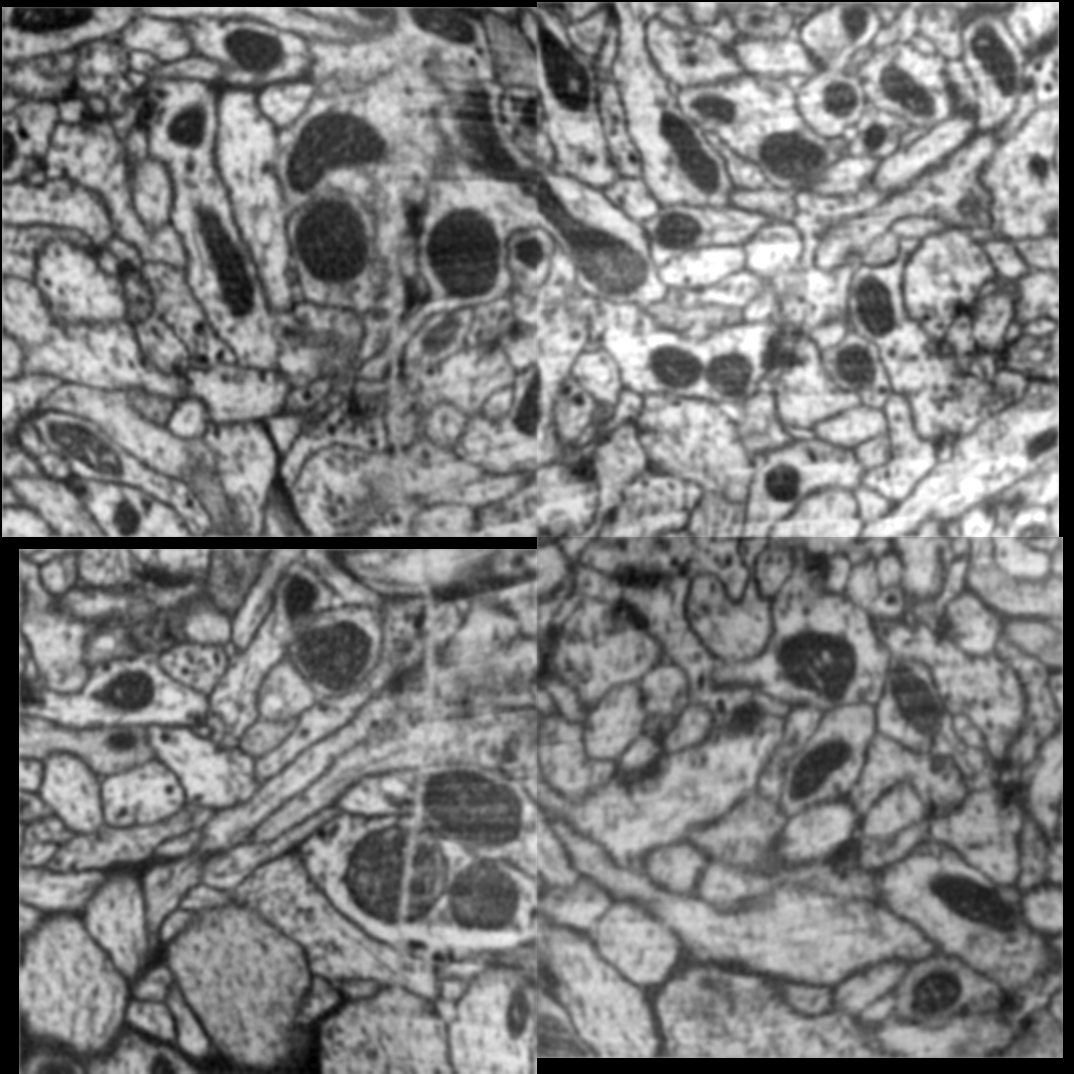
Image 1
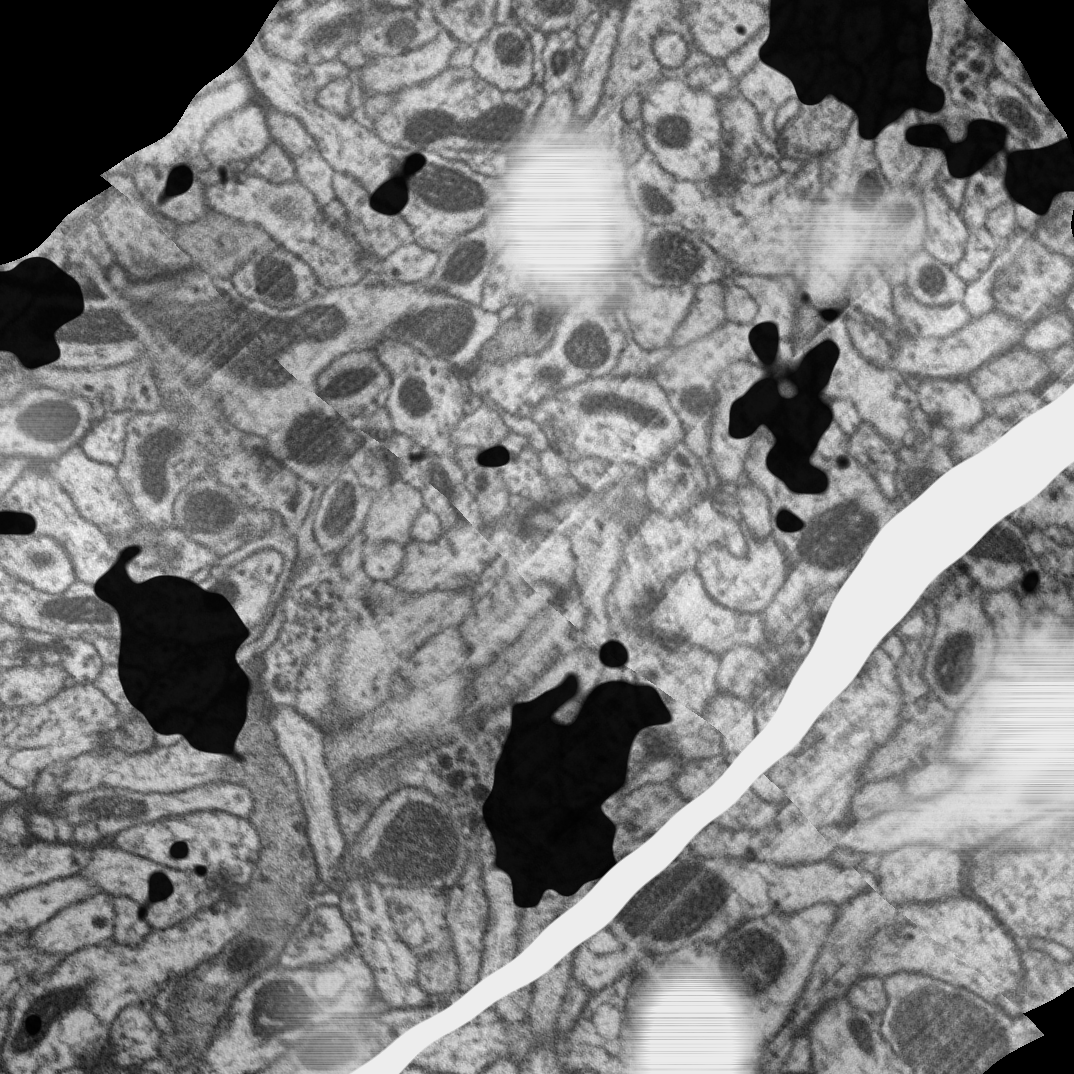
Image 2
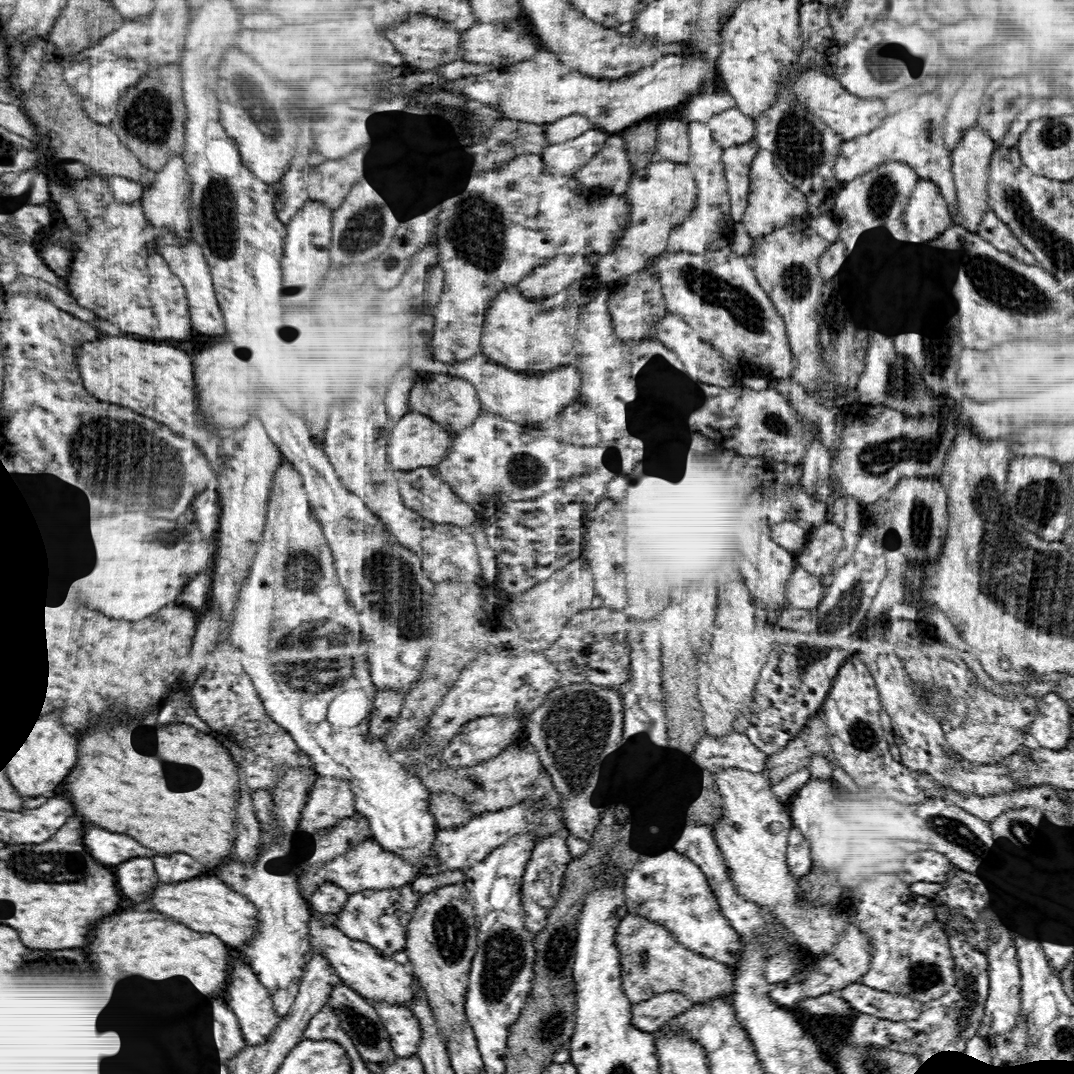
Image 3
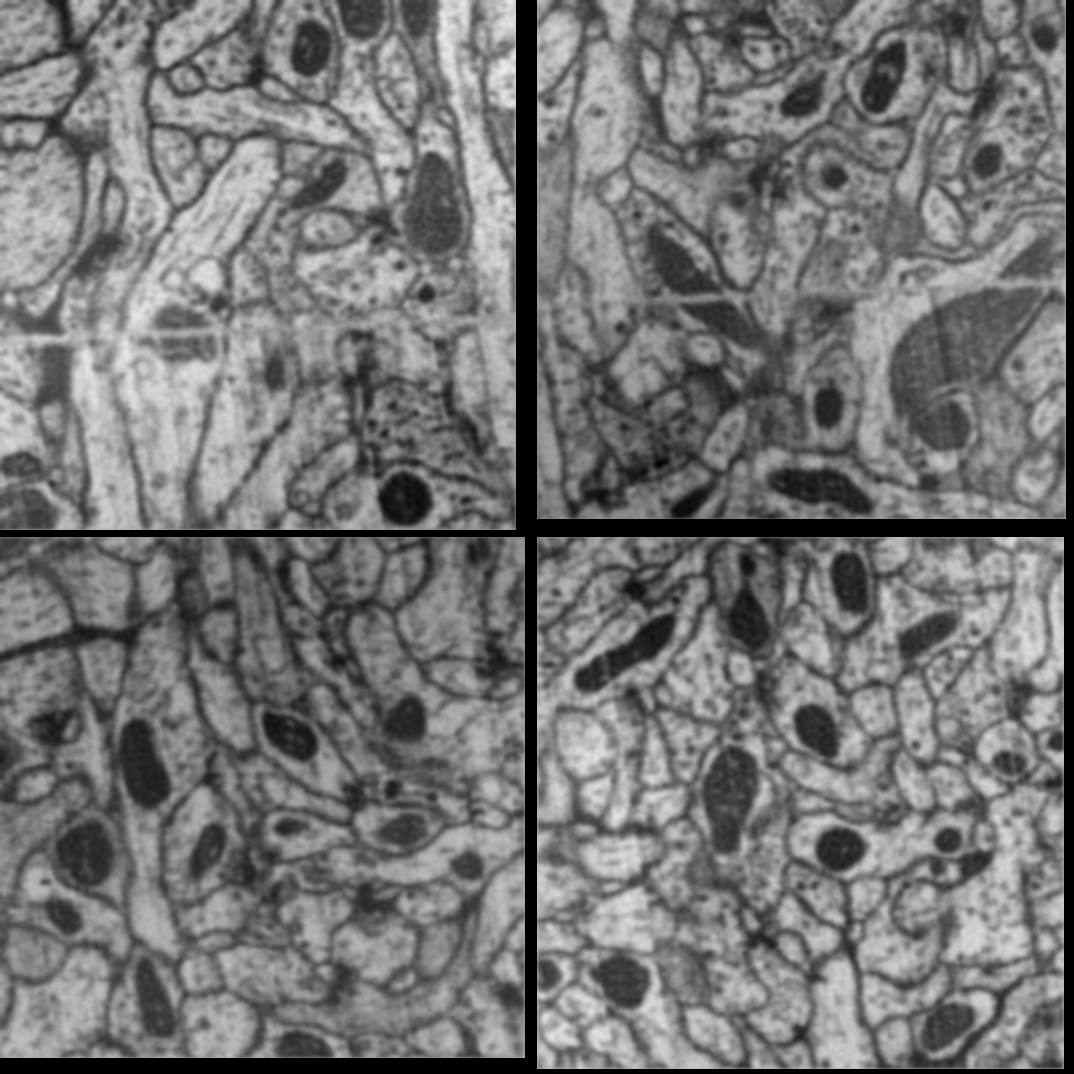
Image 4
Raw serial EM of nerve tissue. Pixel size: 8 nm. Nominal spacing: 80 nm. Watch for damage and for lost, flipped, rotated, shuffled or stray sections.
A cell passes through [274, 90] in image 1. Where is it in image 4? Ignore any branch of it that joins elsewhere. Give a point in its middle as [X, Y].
[943, 222]

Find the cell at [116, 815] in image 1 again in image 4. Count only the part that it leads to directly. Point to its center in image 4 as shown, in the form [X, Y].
[234, 60]

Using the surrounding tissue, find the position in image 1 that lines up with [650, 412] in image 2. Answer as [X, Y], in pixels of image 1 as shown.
[743, 461]

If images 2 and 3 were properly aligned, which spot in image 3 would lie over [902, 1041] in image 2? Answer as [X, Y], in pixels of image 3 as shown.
[152, 505]

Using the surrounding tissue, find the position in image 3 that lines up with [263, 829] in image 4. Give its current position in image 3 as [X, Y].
[321, 141]

